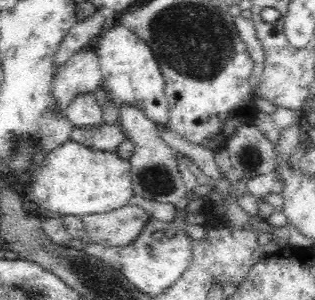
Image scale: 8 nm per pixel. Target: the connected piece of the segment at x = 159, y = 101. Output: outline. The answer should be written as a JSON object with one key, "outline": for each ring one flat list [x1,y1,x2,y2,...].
{"outline":[[113,20,109,29,101,34,95,53,99,55,99,66,103,75,101,87,107,98,118,107,131,105,141,109,151,124,159,123,169,127,169,104,164,91,165,77,151,47,129,28]]}

